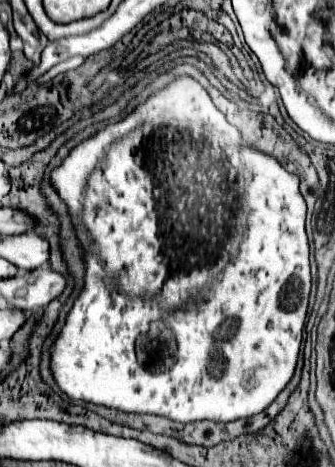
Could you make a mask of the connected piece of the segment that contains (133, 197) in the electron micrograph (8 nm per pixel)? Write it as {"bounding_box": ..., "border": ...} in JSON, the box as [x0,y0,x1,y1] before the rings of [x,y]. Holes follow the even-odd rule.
{"bounding_box":[51,76,311,424],"border":[[[181,76],[181,78],[177,78],[177,80],[175,80],[175,82],[171,82],[171,84],[169,84],[169,86],[167,86],[167,88],[165,88],[165,90],[159,90],[159,92],[155,92],[155,94],[153,94],[153,96],[151,96],[151,98],[149,98],[149,100],[147,100],[147,102],[145,102],[145,104],[141,104],[141,105],[138,105],[138,106],[137,106],[137,107],[136,107],[136,108],[135,108],[135,109],[134,109],[134,110],[133,110],[133,111],[132,111],[132,112],[131,112],[131,113],[130,113],[130,114],[129,114],[129,115],[128,115],[128,116],[127,116],[127,117],[126,117],[126,118],[124,118],[124,119],[122,119],[122,120],[121,120],[121,121],[120,121],[120,122],[116,122],[116,123],[113,123],[113,124],[109,124],[109,125],[108,125],[108,126],[106,126],[106,127],[105,127],[105,128],[104,128],[104,129],[102,129],[102,130],[101,130],[101,131],[98,131],[98,132],[99,132],[99,134],[97,134],[97,136],[93,136],[93,138],[89,138],[89,140],[85,140],[85,142],[81,142],[81,144],[79,144],[79,146],[77,146],[77,148],[75,148],[75,150],[71,150],[71,154],[69,154],[69,156],[67,156],[67,158],[65,158],[65,162],[63,162],[63,164],[61,164],[61,166],[59,166],[59,168],[55,168],[55,172],[53,172],[53,174],[51,174],[51,178],[53,178],[53,184],[55,184],[55,188],[57,188],[57,192],[59,192],[59,196],[61,196],[61,198],[63,198],[63,202],[65,202],[65,204],[67,204],[67,208],[68,208],[68,210],[69,210],[69,215],[70,215],[70,216],[71,216],[71,219],[72,219],[72,220],[73,220],[73,224],[74,224],[74,227],[75,227],[75,229],[76,229],[76,230],[77,230],[77,238],[78,238],[78,240],[79,240],[79,241],[80,241],[80,242],[81,242],[81,244],[82,244],[82,246],[83,246],[83,249],[84,249],[84,251],[85,251],[85,258],[84,258],[84,259],[83,259],[83,262],[84,262],[84,263],[85,263],[85,268],[86,268],[86,269],[85,269],[85,290],[83,290],[83,292],[81,292],[81,296],[79,296],[79,298],[77,298],[77,302],[75,302],[75,306],[73,306],[73,310],[71,310],[71,312],[69,312],[69,316],[67,316],[67,326],[65,326],[65,328],[63,328],[63,332],[61,332],[61,336],[59,336],[59,338],[57,338],[57,342],[55,342],[55,346],[53,346],[53,362],[51,362],[51,370],[53,370],[53,376],[55,376],[55,380],[57,380],[57,384],[59,384],[59,388],[61,388],[61,390],[63,390],[63,392],[65,392],[65,394],[67,394],[67,396],[69,396],[69,398],[73,398],[73,400],[83,400],[83,402],[93,402],[93,404],[101,404],[101,406],[107,406],[107,408],[115,408],[115,410],[121,410],[121,412],[139,412],[139,414],[159,414],[159,416],[167,416],[167,418],[171,418],[171,420],[177,420],[177,422],[185,422],[185,424],[187,424],[187,422],[193,422],[193,420],[217,420],[217,422],[227,422],[227,420],[239,420],[239,418],[247,418],[247,416],[253,416],[253,414],[255,414],[255,412],[261,412],[261,408],[267,408],[267,406],[269,406],[269,404],[271,404],[271,402],[273,402],[273,400],[275,400],[275,396],[277,396],[277,394],[279,394],[279,392],[281,392],[281,390],[283,390],[283,388],[285,388],[285,386],[287,386],[287,382],[289,382],[289,380],[291,380],[291,376],[293,376],[293,372],[295,372],[295,366],[297,366],[297,358],[299,358],[299,348],[301,348],[301,336],[303,336],[303,326],[305,326],[305,316],[307,316],[307,302],[309,302],[309,290],[311,290],[311,274],[309,274],[309,242],[307,242],[307,234],[305,234],[305,200],[303,200],[303,196],[301,196],[301,192],[299,192],[299,178],[297,178],[297,176],[295,176],[295,174],[291,174],[291,172],[287,172],[287,170],[283,170],[283,168],[281,168],[281,164],[279,164],[279,162],[277,162],[277,160],[275,160],[275,158],[271,158],[271,156],[267,156],[267,154],[263,154],[263,152],[255,152],[255,148],[247,148],[247,146],[243,146],[243,144],[241,144],[241,140],[239,140],[239,132],[237,132],[237,128],[235,128],[235,126],[231,126],[231,124],[229,124],[229,122],[227,122],[227,120],[225,120],[225,116],[223,116],[223,114],[221,114],[221,112],[219,112],[219,110],[217,110],[217,108],[213,108],[213,104],[211,104],[211,98],[209,98],[209,94],[207,94],[207,92],[205,92],[205,88],[203,88],[203,86],[201,86],[201,84],[199,84],[199,82],[195,82],[195,80],[193,80],[193,78],[189,78],[189,76]],[[201,286],[203,286],[203,288],[205,288],[205,286],[209,286],[209,290],[207,290],[207,300],[205,300],[205,302],[201,302],[201,296],[197,296],[197,288],[201,288]]]}

